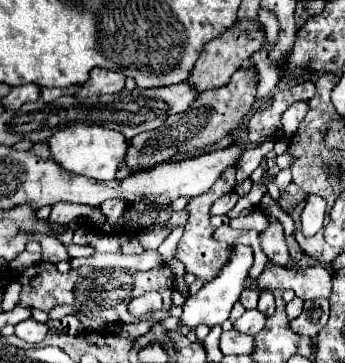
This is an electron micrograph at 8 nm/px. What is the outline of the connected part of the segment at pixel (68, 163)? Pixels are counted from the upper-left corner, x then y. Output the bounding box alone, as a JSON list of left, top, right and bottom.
[46,123,128,181]

